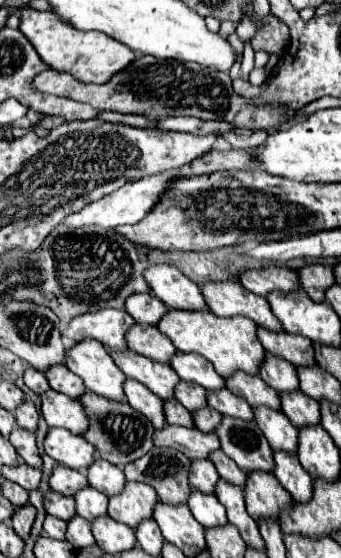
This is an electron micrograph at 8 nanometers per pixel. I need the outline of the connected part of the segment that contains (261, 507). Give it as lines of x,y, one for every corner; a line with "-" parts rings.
246,472
244,500
248,514
256,520
260,516
278,520
280,510
292,504
292,496
280,486
280,482
276,482
276,476
264,472

